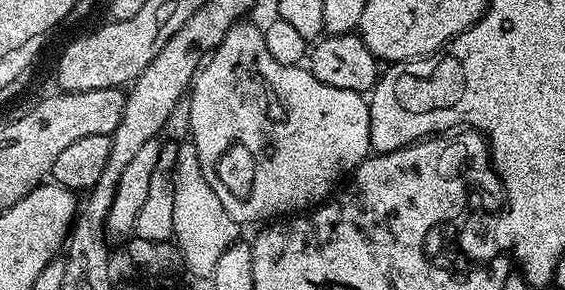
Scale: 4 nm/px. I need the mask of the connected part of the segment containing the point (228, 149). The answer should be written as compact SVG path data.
M249 20L236 22L227 32L227 36L223 36L221 43L208 55L207 61L198 69L197 77L191 83L191 89L187 94L187 106L188 102L189 130L193 133L190 134L191 140L195 144L195 152L199 152L199 164L203 168L203 176L207 176L207 184L211 184L215 196L219 196L223 208L227 208L227 212L239 224L277 220L282 216L293 216L298 212L308 211L324 203L338 189L342 179L352 175L359 163L371 154L371 120L368 101L362 95L351 92L347 88L331 88L331 84L323 84L323 80L315 80L313 73L304 65L279 64L279 60L273 59L271 52L267 52L267 40L262 27L252 26Z

